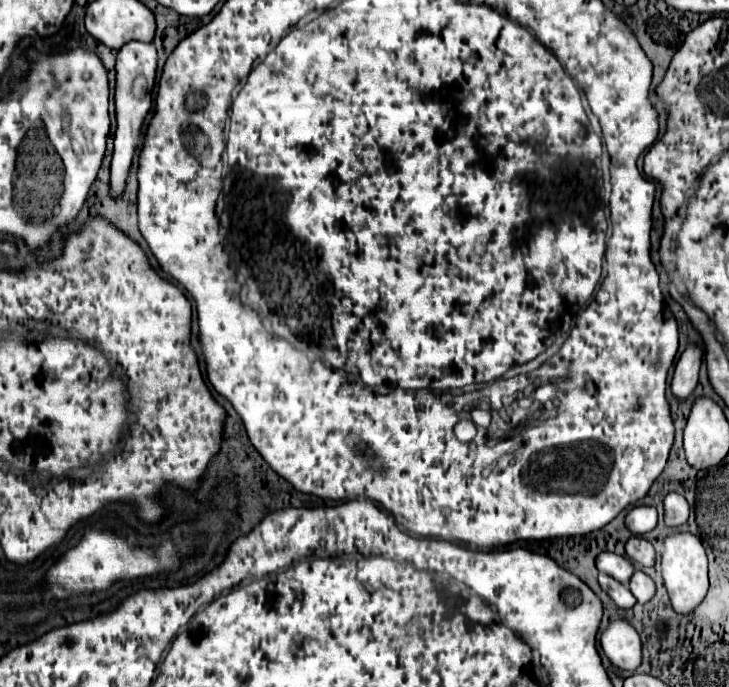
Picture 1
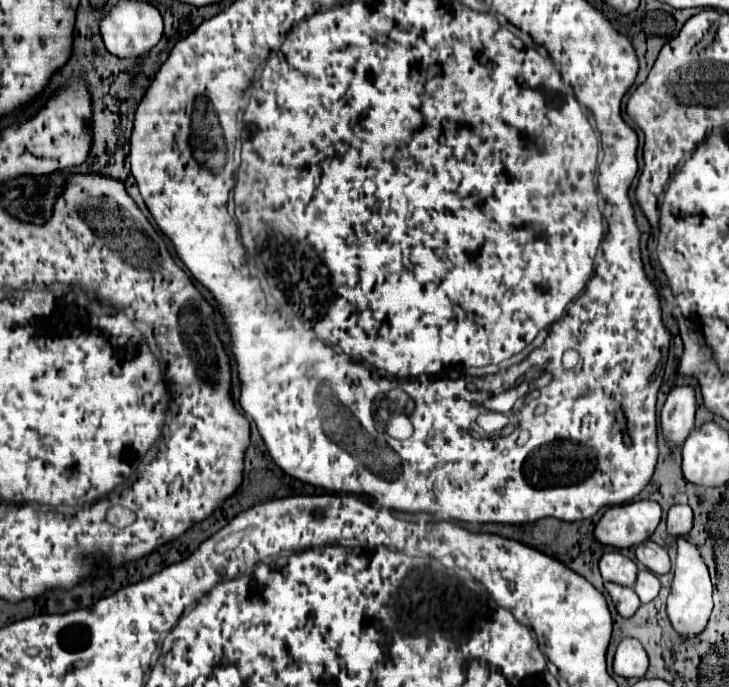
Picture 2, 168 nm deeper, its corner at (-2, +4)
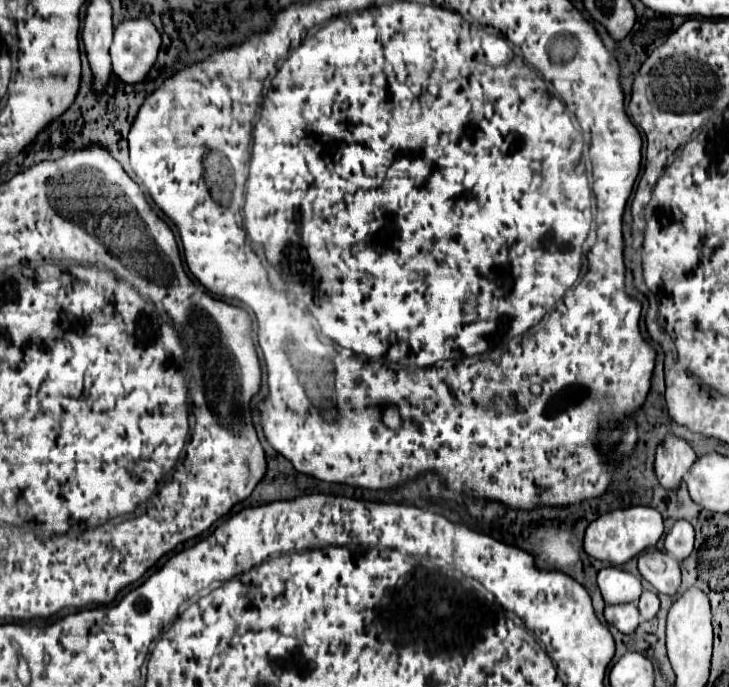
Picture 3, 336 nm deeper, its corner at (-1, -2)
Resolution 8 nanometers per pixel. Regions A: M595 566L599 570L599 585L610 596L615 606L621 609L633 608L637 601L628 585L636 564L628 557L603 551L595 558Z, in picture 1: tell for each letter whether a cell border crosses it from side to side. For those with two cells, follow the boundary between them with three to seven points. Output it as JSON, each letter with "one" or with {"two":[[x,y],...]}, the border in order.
{"A":{"two":[[599,573],[607,573],[627,586]]}}

